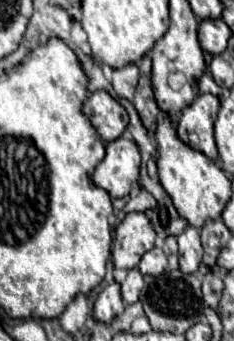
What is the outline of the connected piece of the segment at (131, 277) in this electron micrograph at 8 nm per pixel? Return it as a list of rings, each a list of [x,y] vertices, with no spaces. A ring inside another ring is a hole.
[[[137,268],[127,272],[127,278],[121,282],[121,296],[125,304],[135,304],[143,290],[143,276]]]

